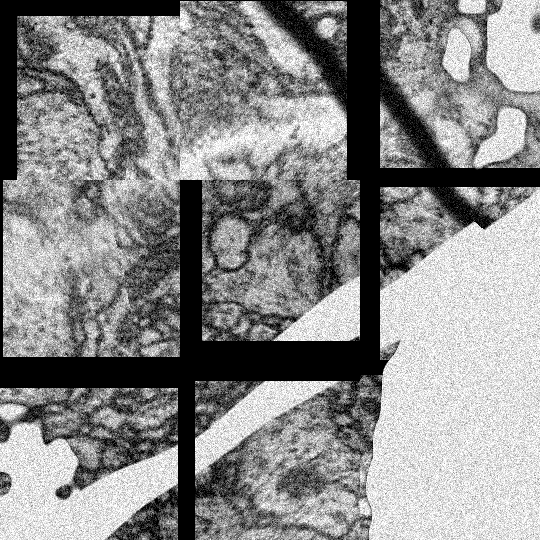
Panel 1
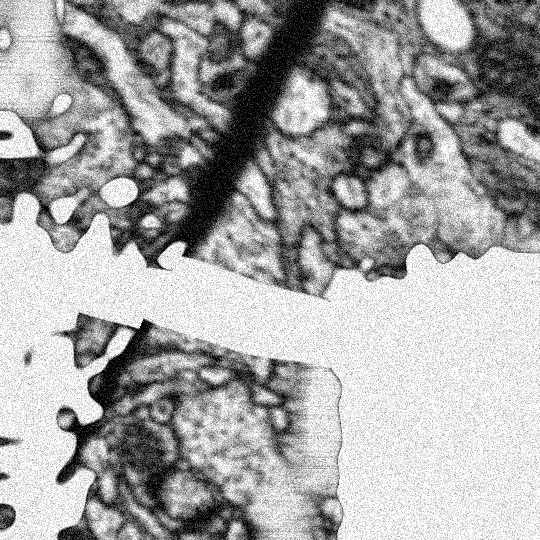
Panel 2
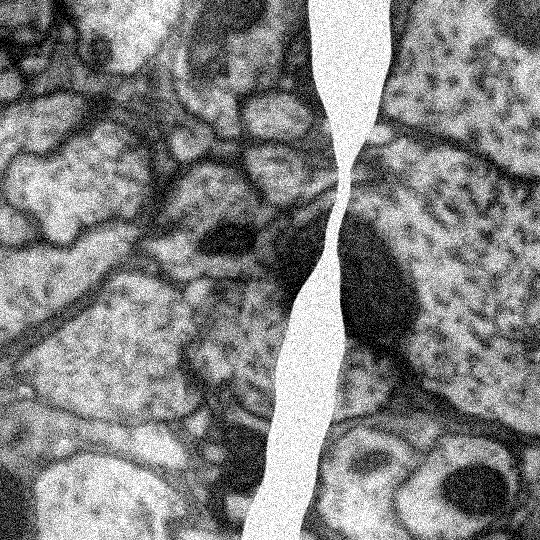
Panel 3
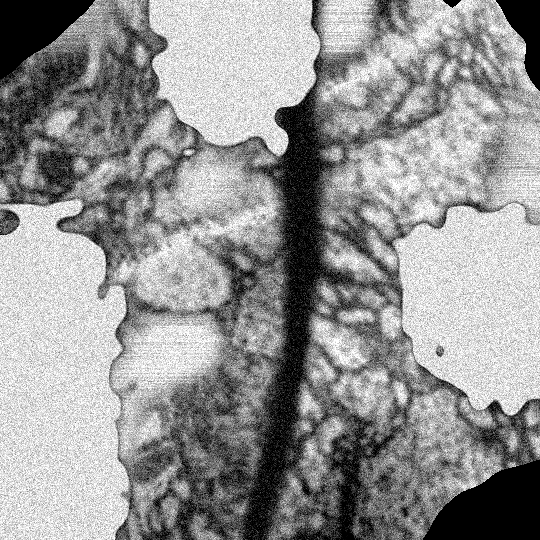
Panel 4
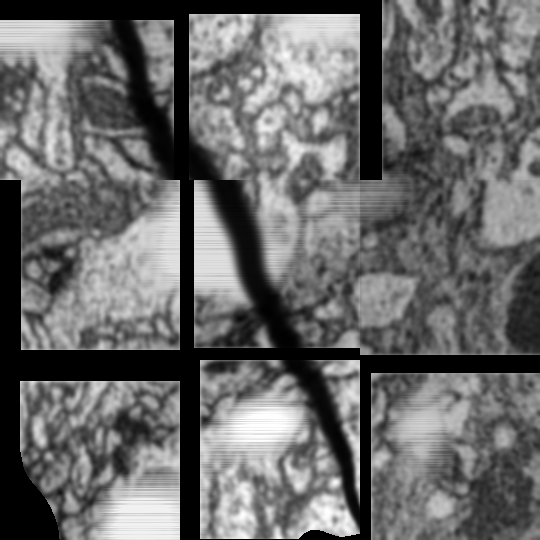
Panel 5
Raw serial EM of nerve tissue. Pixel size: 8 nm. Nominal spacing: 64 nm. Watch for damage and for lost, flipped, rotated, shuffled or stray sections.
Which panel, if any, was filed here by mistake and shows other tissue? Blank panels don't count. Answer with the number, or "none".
3

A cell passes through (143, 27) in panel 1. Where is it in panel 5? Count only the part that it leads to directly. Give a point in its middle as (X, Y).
(467, 63)

